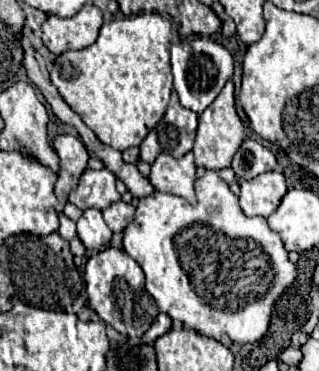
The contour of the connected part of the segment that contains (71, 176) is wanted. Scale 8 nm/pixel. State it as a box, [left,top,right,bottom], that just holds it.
[54,136,88,212]

